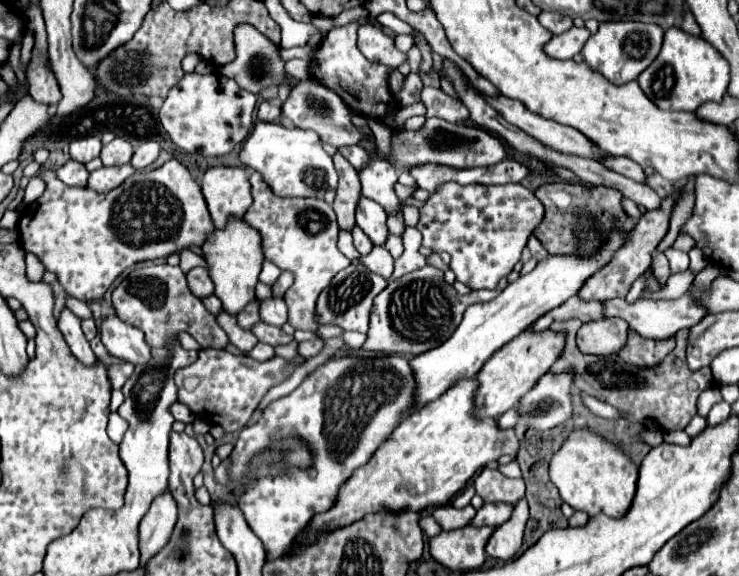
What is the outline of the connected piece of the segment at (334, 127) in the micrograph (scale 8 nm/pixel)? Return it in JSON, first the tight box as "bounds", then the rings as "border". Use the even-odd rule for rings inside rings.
{"bounds":[282,79,364,147],"border":[[[304,79],[300,85],[296,85],[282,105],[282,115],[292,119],[292,123],[300,129],[312,129],[320,135],[320,139],[332,147],[344,147],[344,145],[358,145],[364,139],[364,133],[352,125],[352,111],[346,107],[346,103],[330,89],[320,85],[314,79]]]}

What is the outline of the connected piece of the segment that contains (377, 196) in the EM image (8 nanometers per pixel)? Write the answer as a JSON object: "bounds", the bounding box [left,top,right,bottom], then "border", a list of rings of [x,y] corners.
{"bounds":[360,159,400,213],"border":[[[370,159],[360,171],[362,195],[380,203],[388,213],[396,213],[400,199],[394,193],[398,171],[386,159]]]}

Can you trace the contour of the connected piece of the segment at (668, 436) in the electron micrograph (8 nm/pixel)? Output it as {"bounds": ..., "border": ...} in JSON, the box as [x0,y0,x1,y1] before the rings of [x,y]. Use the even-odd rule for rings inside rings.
{"bounds":[662,431,690,445],"border":[[[662,431],[664,441],[666,443],[674,443],[674,445],[688,445],[690,437],[684,431]]]}

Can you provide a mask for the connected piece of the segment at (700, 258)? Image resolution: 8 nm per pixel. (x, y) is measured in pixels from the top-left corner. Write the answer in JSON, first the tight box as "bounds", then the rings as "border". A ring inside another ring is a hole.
{"bounds":[688,247,708,271],"border":[[[694,247],[688,255],[690,255],[690,269],[692,269],[692,271],[702,271],[702,269],[708,265],[704,253],[702,253],[698,247]]]}

